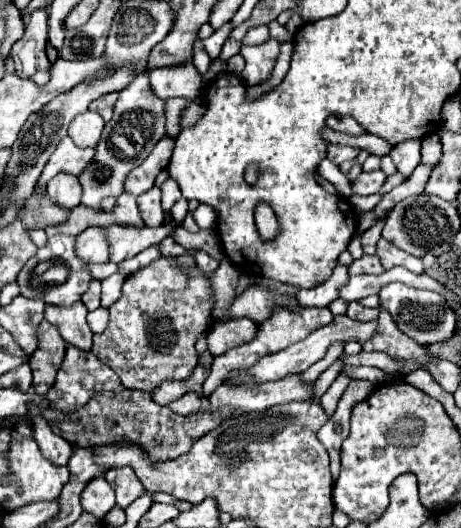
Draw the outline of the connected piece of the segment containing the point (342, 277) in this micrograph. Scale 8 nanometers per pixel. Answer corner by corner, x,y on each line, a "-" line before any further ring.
337,266
335,272
333,272
333,276
331,276
327,282
323,282
321,286
311,288
311,290
305,290
305,288
299,290
297,300
299,300
301,306
325,308
325,306
329,306
333,300
339,298
339,288
341,288
341,284
347,282
347,278
349,278
349,276
347,276
347,270
341,268
341,266

